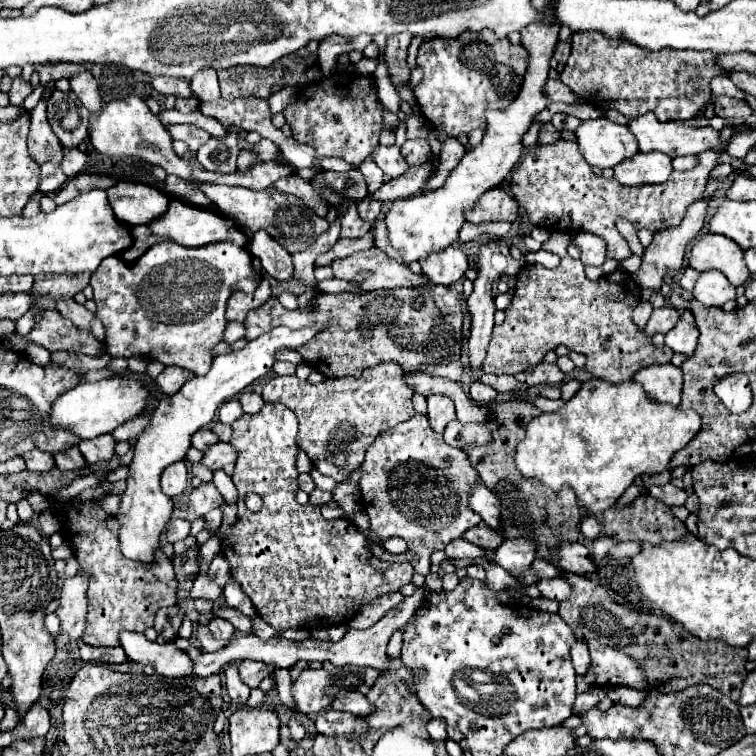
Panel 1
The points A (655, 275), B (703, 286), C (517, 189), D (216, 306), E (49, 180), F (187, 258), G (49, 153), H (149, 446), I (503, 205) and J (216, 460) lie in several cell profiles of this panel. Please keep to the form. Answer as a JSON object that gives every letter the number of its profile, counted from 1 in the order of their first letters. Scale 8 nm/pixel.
{"A":1,"B":2,"C":3,"D":4,"E":5,"F":4,"G":6,"H":7,"I":8,"J":9}

